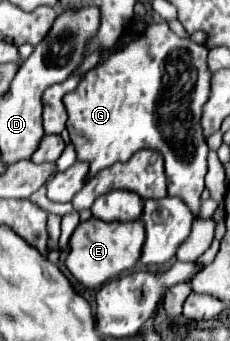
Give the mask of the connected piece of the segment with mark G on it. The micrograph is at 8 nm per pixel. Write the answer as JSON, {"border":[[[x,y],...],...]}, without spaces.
{"border":[[[160,21],[160,23],[152,23],[144,35],[140,39],[134,39],[132,43],[128,43],[122,51],[110,55],[106,59],[106,63],[102,63],[100,67],[94,67],[92,71],[86,73],[86,77],[82,79],[82,85],[78,85],[72,93],[66,93],[64,95],[64,105],[68,109],[68,131],[70,131],[70,139],[74,143],[74,149],[76,149],[76,161],[82,161],[82,163],[88,163],[90,171],[86,175],[86,181],[90,181],[98,171],[114,165],[116,161],[126,161],[130,159],[136,151],[140,149],[156,149],[164,155],[164,163],[166,163],[166,177],[168,177],[168,195],[178,195],[180,199],[184,199],[184,203],[192,209],[192,213],[196,215],[196,211],[200,209],[202,201],[200,201],[200,193],[204,191],[204,175],[206,175],[206,159],[208,159],[208,145],[206,145],[206,139],[202,135],[202,125],[200,125],[200,117],[202,117],[202,107],[206,105],[208,97],[210,97],[210,79],[212,79],[212,73],[208,69],[208,49],[204,45],[198,45],[190,39],[182,39],[178,37],[166,21]]]}

